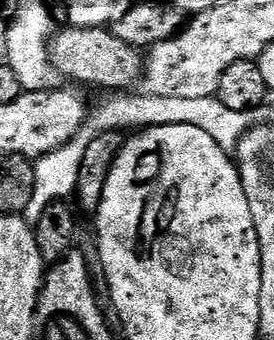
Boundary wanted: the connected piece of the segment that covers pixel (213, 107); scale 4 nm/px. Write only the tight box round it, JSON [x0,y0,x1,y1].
[25,91,257,222]

